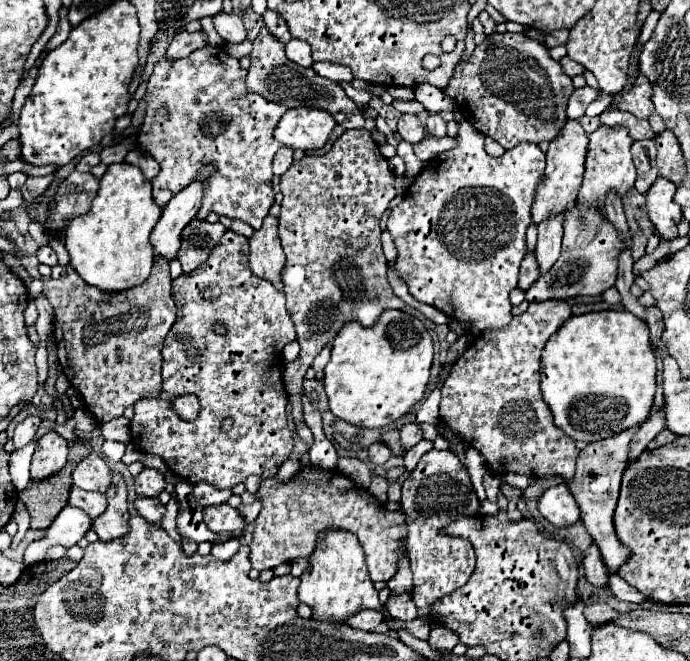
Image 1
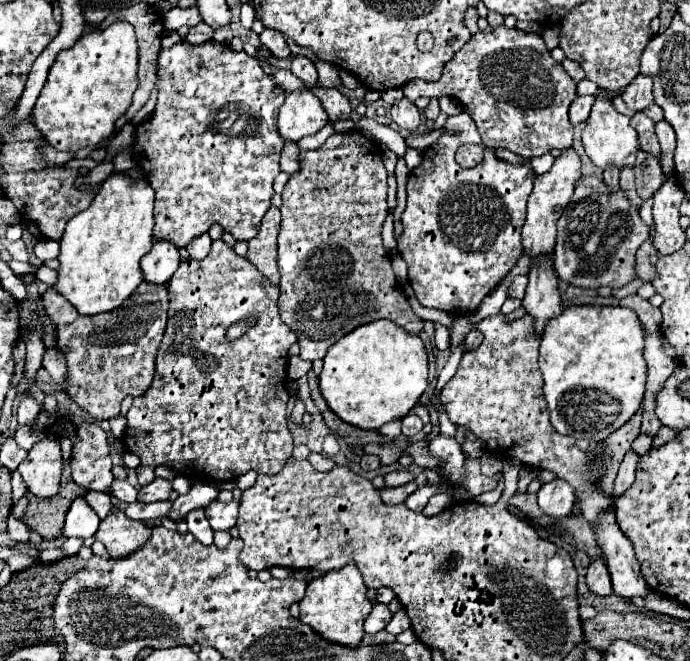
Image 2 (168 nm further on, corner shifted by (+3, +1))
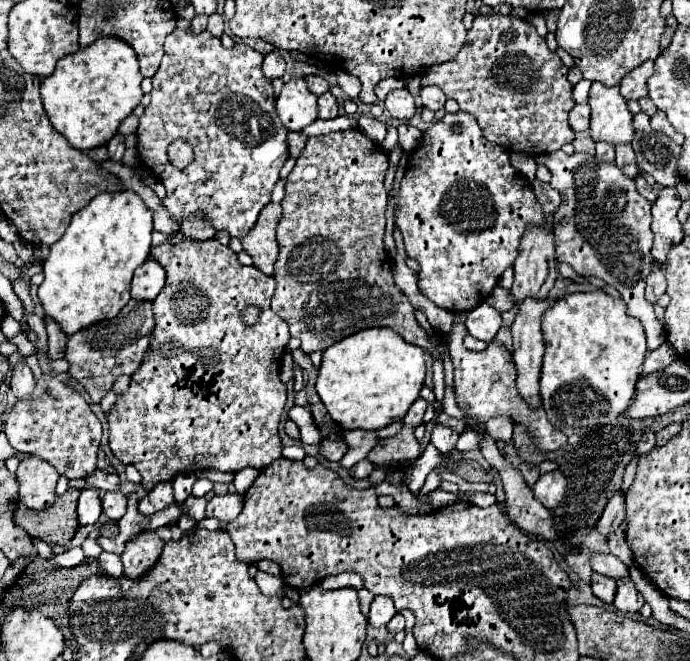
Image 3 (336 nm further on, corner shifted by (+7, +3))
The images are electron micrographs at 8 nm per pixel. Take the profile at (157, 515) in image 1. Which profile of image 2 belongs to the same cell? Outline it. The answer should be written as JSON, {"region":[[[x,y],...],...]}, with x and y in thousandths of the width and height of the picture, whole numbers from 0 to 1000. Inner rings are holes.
{"region":[[[165,726],[157,744],[159,744],[165,753],[177,756],[177,759],[197,759],[197,750],[200,750],[197,738],[194,738],[194,735],[188,735],[183,726],[180,726],[180,729]]]}

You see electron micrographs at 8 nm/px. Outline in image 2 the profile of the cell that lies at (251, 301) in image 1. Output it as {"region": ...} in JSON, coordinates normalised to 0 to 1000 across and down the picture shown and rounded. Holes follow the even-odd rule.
{"region":[[[313,363],[293,396],[272,390],[261,399],[258,411],[243,427],[243,454],[243,493],[229,523],[223,575],[206,599],[194,602],[177,657],[180,678],[203,690],[203,735],[220,729],[220,708],[226,705],[243,705],[258,720],[281,729],[342,726],[359,711],[371,711],[374,717],[403,717],[426,678],[414,641],[414,611],[420,602],[414,590],[414,533],[429,517],[429,505],[403,478],[403,433],[388,427],[330,369]],[[359,475],[371,475],[374,490],[348,511],[330,517],[328,499]]]}

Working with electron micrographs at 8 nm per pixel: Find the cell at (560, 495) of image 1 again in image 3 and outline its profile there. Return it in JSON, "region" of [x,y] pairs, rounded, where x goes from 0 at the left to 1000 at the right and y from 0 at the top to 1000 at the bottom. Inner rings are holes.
{"region":[[[812,711],[786,717],[774,732],[774,753],[797,772],[806,769],[806,762],[812,762],[817,747],[820,747],[820,723],[814,720]]]}

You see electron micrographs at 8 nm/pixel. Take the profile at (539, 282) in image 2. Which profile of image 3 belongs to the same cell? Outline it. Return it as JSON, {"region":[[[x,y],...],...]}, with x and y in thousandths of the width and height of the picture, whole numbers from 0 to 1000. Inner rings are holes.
{"region":[[[788,451],[788,454],[757,454],[751,460],[751,472],[742,490],[742,511],[745,511],[745,551],[751,560],[751,593],[754,599],[759,599],[759,605],[765,605],[768,614],[780,614],[783,611],[783,587],[780,587],[780,572],[783,572],[783,554],[786,554],[786,536],[788,536],[788,511],[786,511],[786,496],[783,496],[783,481],[788,475],[791,466],[797,466],[803,460],[800,451]]]}

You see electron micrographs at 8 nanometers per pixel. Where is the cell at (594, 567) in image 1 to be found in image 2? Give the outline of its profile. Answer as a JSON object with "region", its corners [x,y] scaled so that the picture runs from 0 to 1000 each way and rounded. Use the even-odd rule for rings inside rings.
{"region":[[[855,850],[852,868],[849,868],[849,884],[867,902],[884,902],[887,899],[884,865],[881,865],[875,850]]]}

